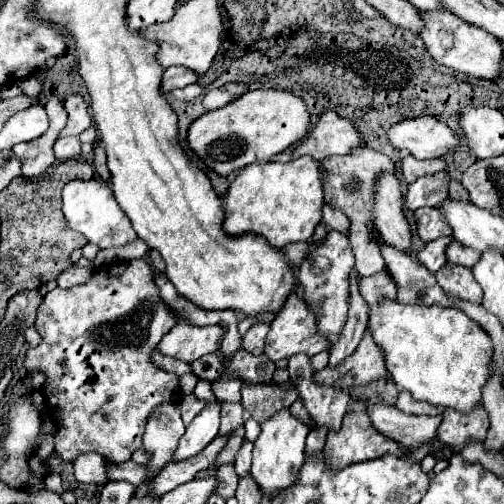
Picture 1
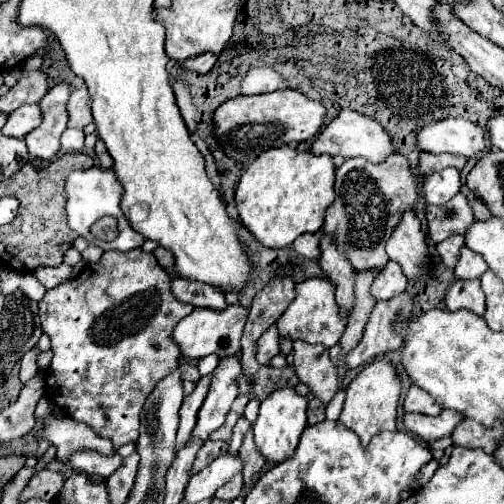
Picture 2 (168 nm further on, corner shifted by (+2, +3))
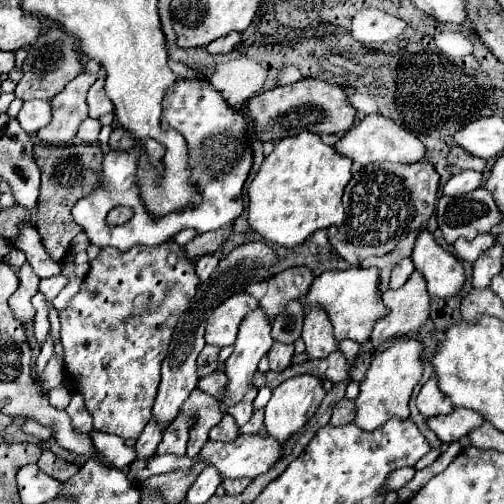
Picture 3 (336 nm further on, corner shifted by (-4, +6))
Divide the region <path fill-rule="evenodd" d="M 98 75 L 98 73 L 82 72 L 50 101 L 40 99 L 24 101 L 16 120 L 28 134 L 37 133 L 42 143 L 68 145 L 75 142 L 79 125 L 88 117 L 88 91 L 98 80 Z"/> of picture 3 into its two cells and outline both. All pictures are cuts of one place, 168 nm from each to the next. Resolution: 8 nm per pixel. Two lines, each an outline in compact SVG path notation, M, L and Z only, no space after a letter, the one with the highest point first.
M82 72L50 100L52 119L38 130L40 142L68 145L75 142L79 125L88 117L87 94L98 80L98 73Z
M31 100L24 101L23 106L17 114L21 128L25 129L28 134L35 134L41 128L44 128L51 122L52 105L49 100Z

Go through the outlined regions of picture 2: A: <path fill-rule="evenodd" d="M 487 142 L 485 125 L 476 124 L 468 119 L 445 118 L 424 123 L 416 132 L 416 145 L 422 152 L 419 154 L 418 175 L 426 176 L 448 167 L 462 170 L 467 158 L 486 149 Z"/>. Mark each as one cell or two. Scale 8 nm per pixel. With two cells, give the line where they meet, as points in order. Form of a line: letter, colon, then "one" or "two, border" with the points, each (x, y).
A: two, border (422, 152), (449, 152), (466, 158)

